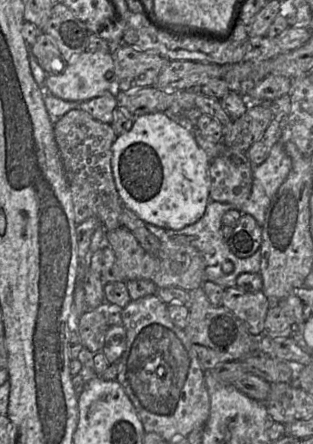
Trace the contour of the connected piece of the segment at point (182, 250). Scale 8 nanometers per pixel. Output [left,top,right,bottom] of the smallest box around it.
[105,227,206,292]

